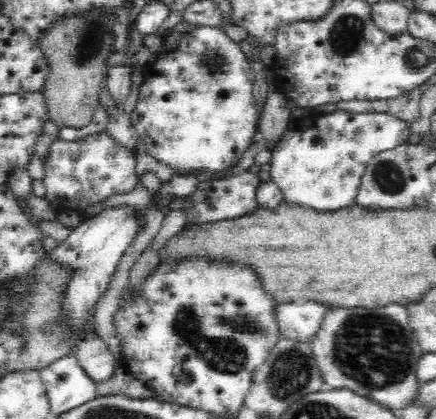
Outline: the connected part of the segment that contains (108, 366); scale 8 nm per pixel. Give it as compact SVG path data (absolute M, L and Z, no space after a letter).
M90 336L75 351L75 356L83 370L91 376L97 388L100 383L114 375L117 358L99 337Z

